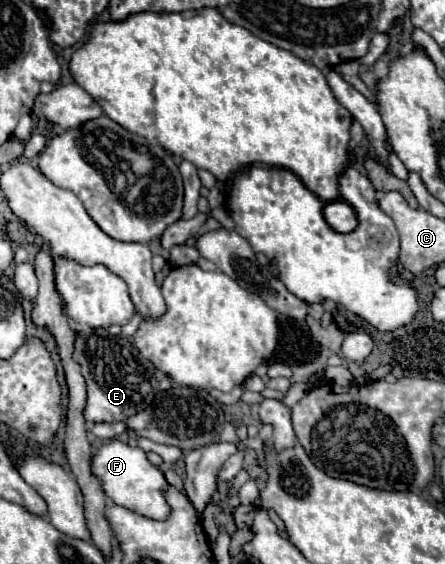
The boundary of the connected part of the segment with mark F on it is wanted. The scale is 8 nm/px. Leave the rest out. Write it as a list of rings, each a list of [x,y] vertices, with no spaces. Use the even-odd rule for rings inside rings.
[[[108,440],[96,448],[90,464],[94,476],[100,480],[104,494],[118,506],[134,510],[146,518],[164,520],[170,514],[170,508],[162,496],[162,490],[168,486],[160,468],[152,466],[146,454],[140,448],[132,448],[120,440]]]

